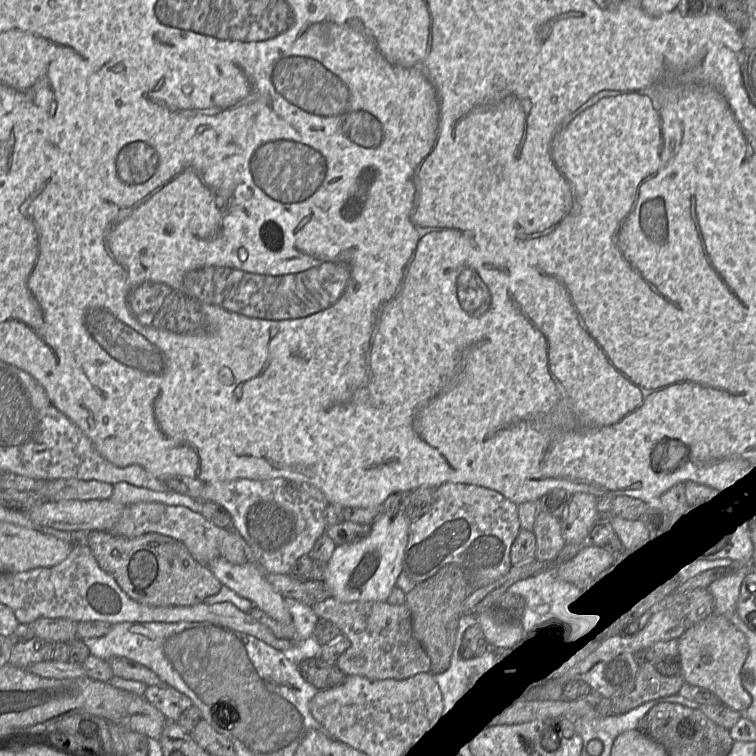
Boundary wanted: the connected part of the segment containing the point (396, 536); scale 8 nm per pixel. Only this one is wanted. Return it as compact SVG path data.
M380 514L366 537L356 543L336 546L323 580L331 597L341 602L387 601L402 572L410 522L405 514Z

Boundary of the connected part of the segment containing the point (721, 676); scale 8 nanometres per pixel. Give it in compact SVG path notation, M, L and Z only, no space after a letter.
M713 612L679 637L678 650L681 676L686 683L710 690L723 705L741 713L749 708L752 697L741 682L743 665L749 655L749 645L745 635L729 617Z

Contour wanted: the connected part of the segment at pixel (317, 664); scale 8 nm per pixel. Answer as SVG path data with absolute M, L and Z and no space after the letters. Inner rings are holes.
M319 657L297 658L296 666L302 677L319 690L339 685L346 677L335 664L329 664Z

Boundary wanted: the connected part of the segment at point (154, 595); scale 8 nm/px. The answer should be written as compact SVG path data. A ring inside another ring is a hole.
M109 531L88 532L88 547L99 567L111 575L133 600L153 607L192 606L219 592L222 583L207 566L193 559L179 541L158 533L135 538L117 536Z

